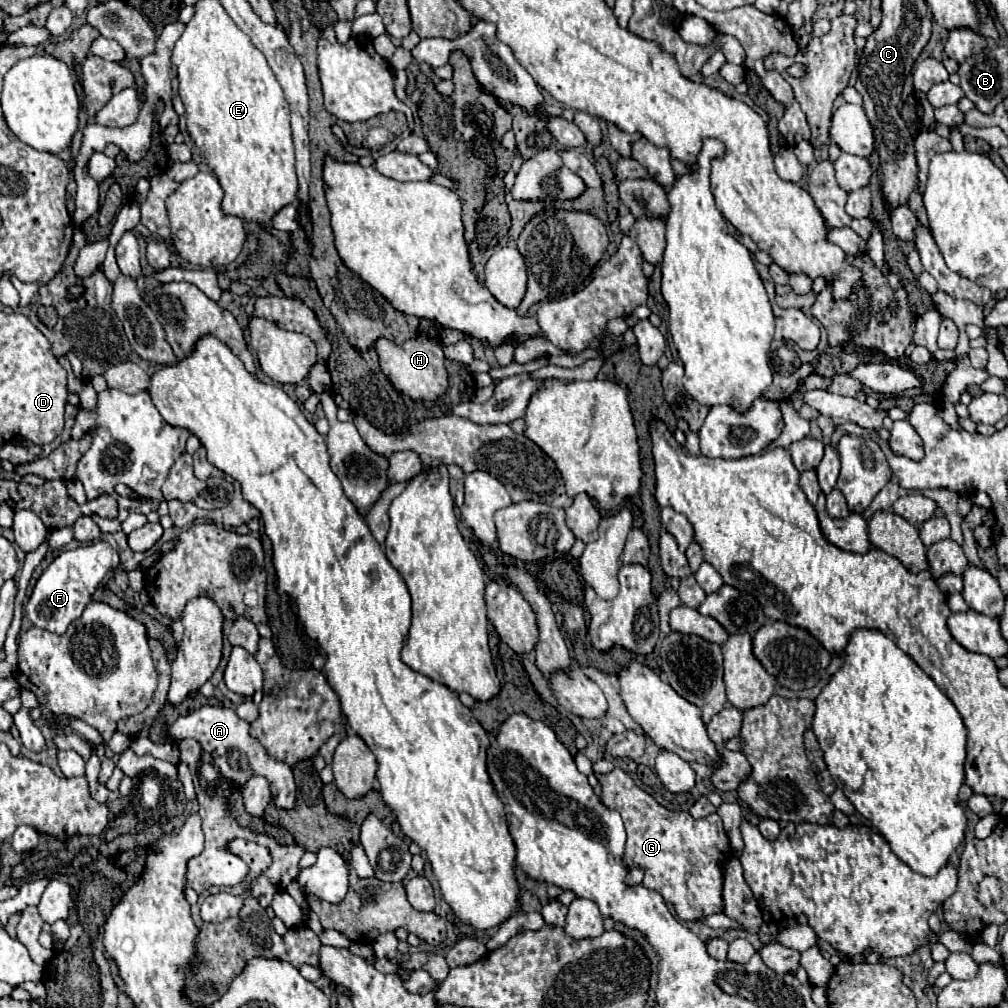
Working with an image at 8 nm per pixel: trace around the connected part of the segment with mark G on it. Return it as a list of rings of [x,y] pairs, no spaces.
[[[618,767],[608,775],[596,775],[596,779],[602,785],[602,803],[622,815],[628,835],[622,861],[626,867],[644,869],[642,885],[658,891],[682,921],[698,921],[700,917],[720,913],[724,909],[722,869],[726,859],[734,857],[722,819],[716,813],[704,819],[692,819],[688,813],[668,811]]]

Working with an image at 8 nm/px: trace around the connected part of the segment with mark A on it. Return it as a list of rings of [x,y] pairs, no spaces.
[[[200,707],[198,711],[192,711],[184,717],[178,717],[176,723],[168,727],[170,735],[174,739],[186,739],[192,737],[196,739],[204,751],[208,751],[214,759],[214,765],[220,769],[220,775],[234,781],[238,787],[242,787],[252,775],[266,777],[268,783],[274,787],[272,799],[278,809],[294,809],[296,807],[296,783],[294,783],[294,773],[286,763],[274,761],[268,757],[264,747],[250,737],[248,733],[250,725],[236,715],[236,711],[226,709],[226,707]]]

